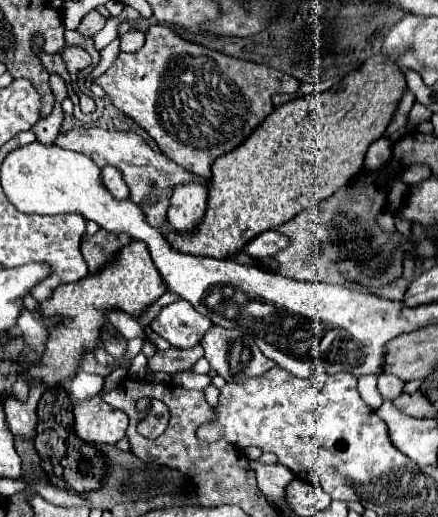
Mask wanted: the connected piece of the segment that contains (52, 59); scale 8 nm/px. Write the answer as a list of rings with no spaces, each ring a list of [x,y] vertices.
[[[36,36],[34,44],[36,44],[36,52],[38,52],[38,56],[40,56],[44,68],[46,68],[50,74],[60,74],[62,78],[70,78],[70,74],[68,74],[68,70],[66,70],[66,64],[64,64],[64,60],[62,60],[60,54],[44,54],[44,52],[42,52],[42,40],[40,40],[40,36]]]

